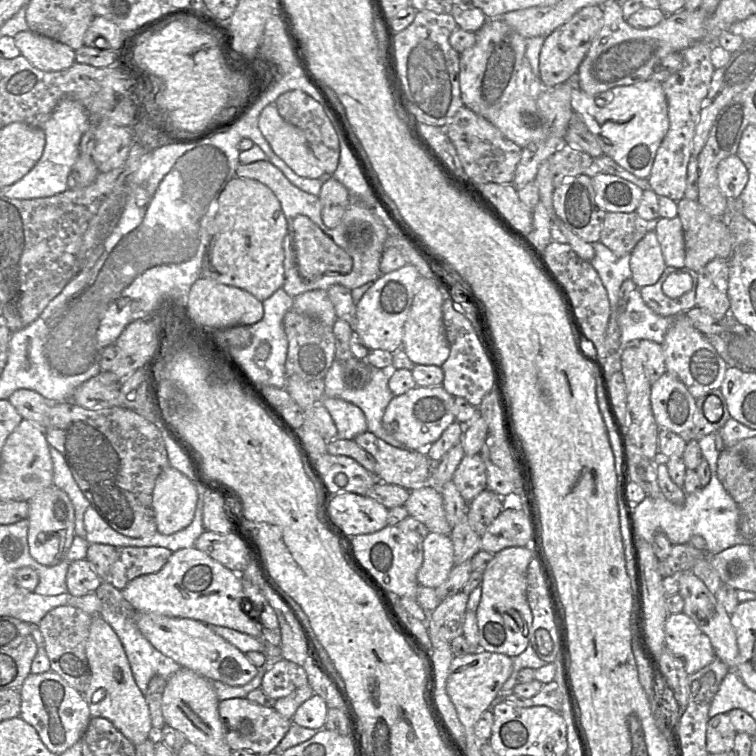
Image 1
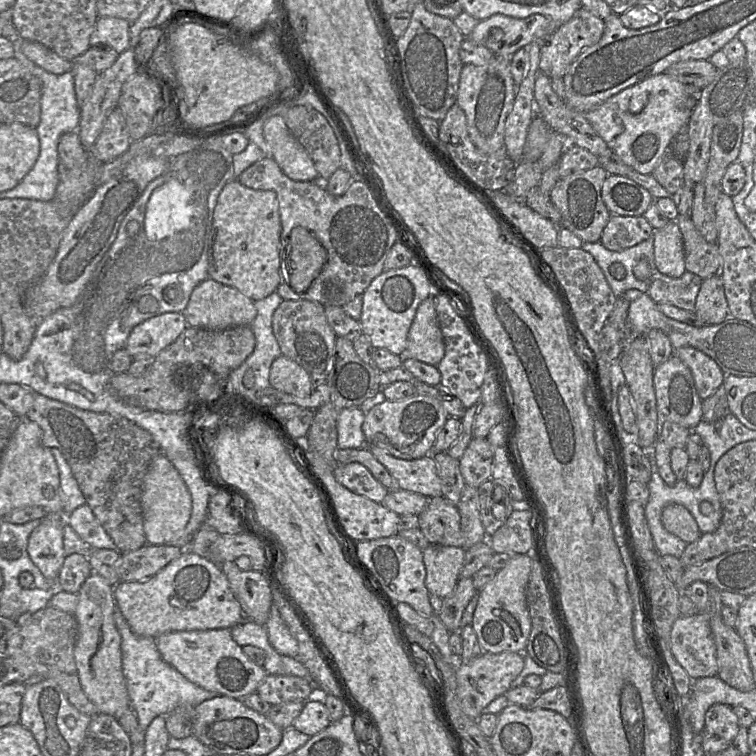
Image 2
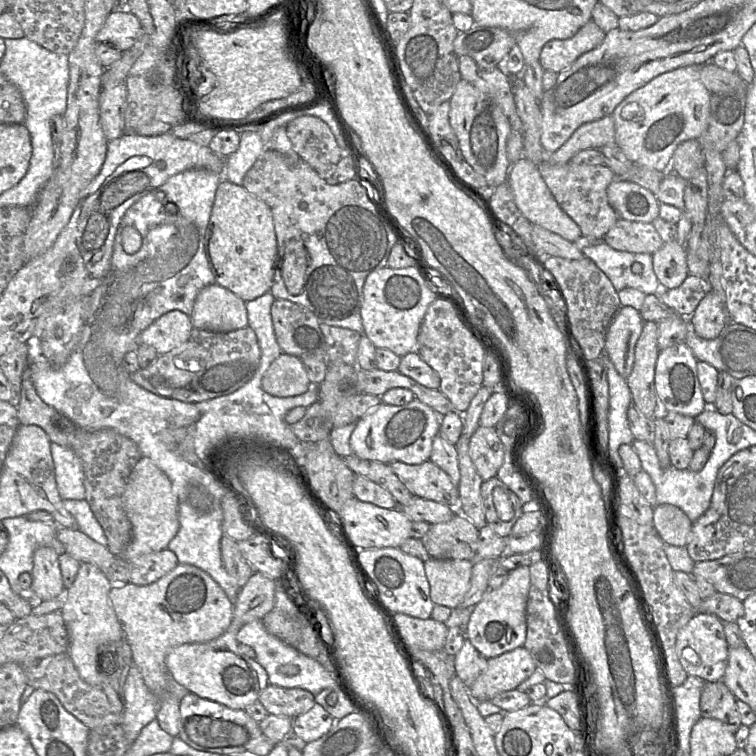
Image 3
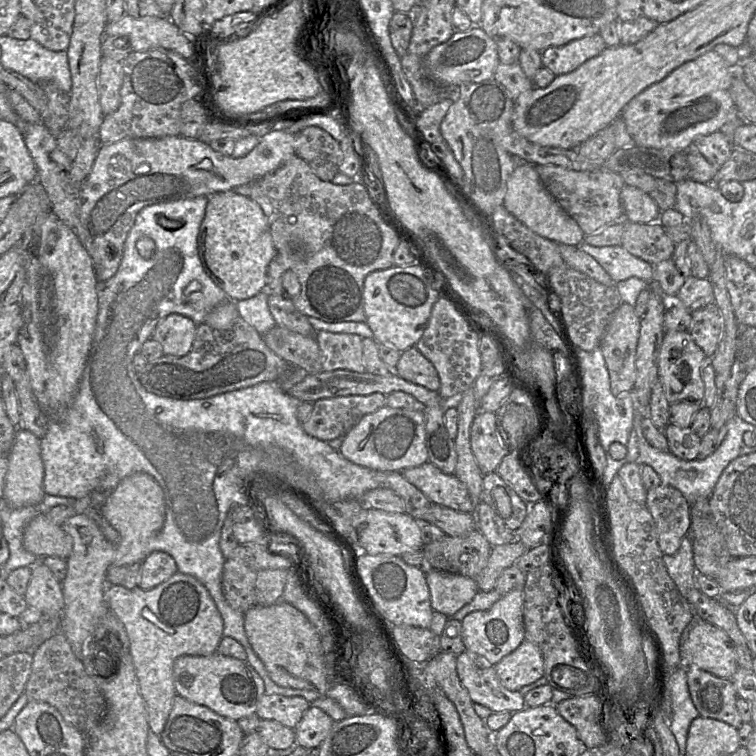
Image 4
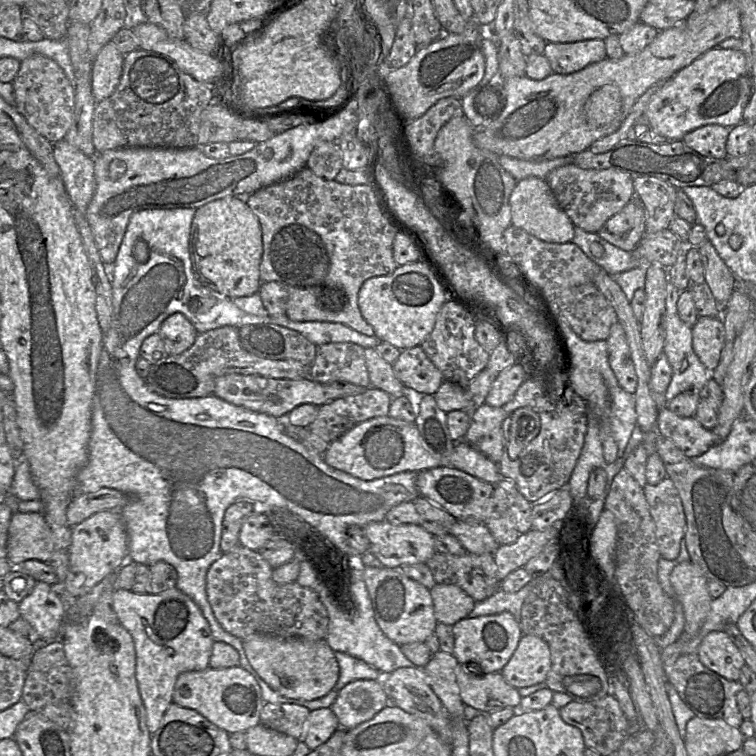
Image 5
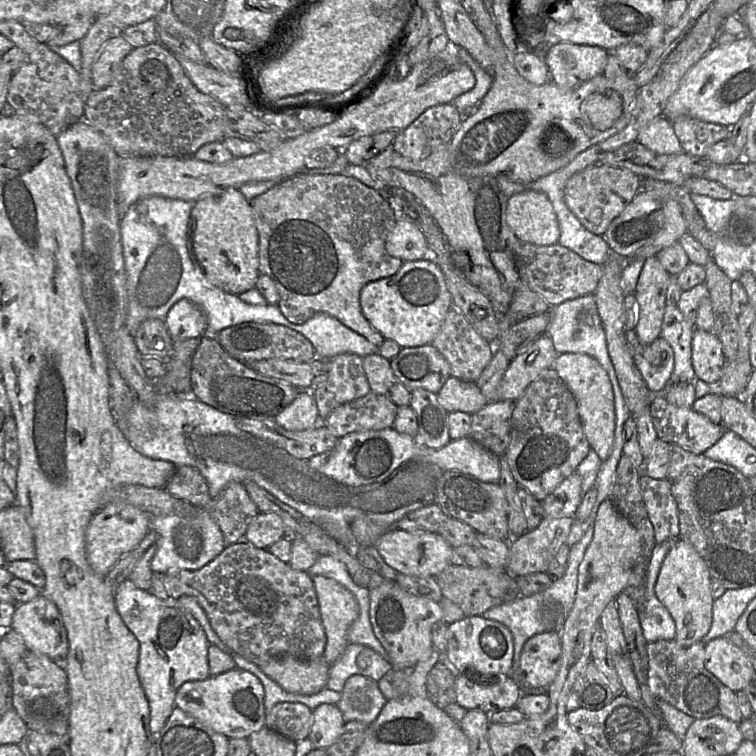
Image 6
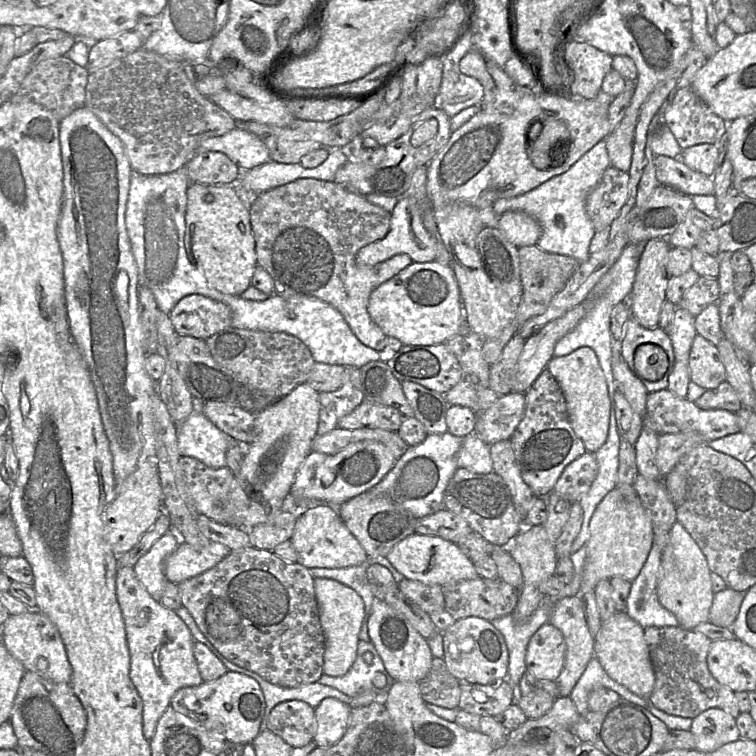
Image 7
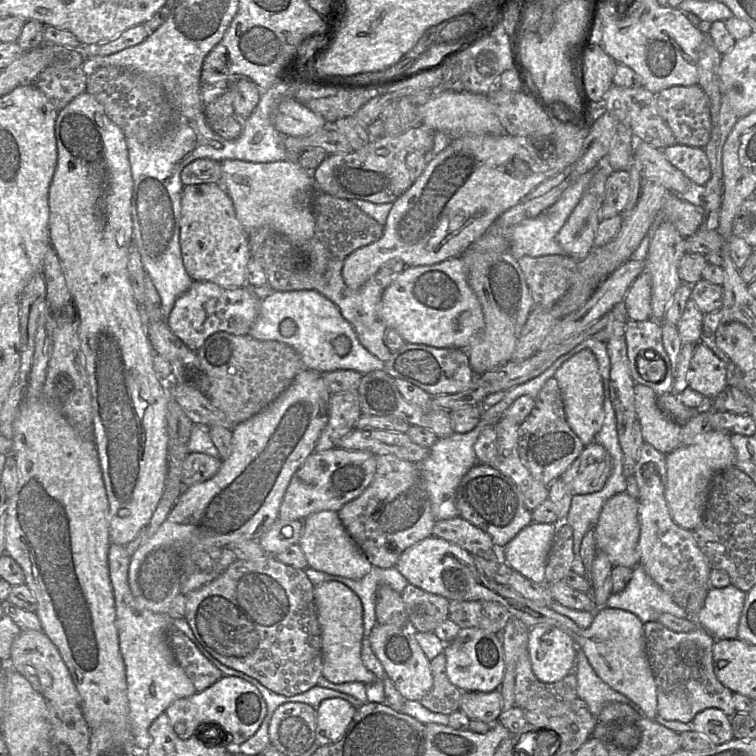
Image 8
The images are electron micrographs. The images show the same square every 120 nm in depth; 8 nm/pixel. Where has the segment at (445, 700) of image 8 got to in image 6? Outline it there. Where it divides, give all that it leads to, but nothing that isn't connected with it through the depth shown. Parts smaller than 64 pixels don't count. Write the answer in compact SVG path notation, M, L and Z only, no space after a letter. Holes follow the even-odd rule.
M438 661L429 671L426 678L428 698L439 709L456 703L455 679L457 673L451 666Z

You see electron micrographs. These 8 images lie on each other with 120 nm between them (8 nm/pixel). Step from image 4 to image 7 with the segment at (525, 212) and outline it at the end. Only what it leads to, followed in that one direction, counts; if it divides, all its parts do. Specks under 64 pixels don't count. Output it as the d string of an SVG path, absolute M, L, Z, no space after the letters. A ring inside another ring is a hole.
M520 211L505 212L498 225L506 239L518 248L536 245L542 234L537 220Z

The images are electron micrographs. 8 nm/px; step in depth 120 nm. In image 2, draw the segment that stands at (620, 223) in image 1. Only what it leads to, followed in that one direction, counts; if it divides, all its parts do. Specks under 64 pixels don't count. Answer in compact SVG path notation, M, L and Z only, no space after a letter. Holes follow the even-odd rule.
M611 215L604 228L600 242L611 251L633 247L653 235L652 226L641 216Z

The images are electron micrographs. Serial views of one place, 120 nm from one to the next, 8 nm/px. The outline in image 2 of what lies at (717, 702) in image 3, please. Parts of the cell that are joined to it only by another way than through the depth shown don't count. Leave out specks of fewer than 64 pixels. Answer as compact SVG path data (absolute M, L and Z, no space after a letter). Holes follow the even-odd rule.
M715 703L705 714L703 732L733 742L739 731L738 718L733 708L727 704Z

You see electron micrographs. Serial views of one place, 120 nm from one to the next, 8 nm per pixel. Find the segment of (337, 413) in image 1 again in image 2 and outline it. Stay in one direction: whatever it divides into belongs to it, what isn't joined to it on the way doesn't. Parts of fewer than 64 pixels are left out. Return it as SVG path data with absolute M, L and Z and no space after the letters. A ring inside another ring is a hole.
M350 407L343 409L337 419L337 447L359 449L366 446L362 425L366 409Z

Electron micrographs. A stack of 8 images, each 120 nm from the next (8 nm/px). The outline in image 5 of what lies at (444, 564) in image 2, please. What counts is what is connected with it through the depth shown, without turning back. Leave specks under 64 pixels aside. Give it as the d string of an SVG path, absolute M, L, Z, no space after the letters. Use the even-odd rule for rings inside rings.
M435 584L430 589L433 601L434 615L438 623L454 625L468 618L475 601L460 587L449 584Z

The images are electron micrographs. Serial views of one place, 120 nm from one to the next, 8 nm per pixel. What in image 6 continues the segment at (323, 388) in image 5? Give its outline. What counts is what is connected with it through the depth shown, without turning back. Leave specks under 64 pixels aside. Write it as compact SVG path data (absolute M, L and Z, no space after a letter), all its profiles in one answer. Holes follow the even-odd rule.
M202 336L191 362L191 397L233 417L274 419L300 393L286 381L264 376L231 357L215 336Z

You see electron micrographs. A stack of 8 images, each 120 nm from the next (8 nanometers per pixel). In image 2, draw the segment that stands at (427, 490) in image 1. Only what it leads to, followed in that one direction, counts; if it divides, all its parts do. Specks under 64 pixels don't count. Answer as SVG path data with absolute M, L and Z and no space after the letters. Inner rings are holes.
M445 497L429 498L428 505L418 515L418 521L430 544L463 547L459 511Z

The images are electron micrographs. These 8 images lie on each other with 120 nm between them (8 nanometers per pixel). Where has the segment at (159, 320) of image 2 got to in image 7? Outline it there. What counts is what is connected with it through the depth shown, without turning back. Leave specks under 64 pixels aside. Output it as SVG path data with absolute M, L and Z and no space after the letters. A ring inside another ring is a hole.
M200 294L183 297L168 316L177 334L203 340L232 327L230 308Z

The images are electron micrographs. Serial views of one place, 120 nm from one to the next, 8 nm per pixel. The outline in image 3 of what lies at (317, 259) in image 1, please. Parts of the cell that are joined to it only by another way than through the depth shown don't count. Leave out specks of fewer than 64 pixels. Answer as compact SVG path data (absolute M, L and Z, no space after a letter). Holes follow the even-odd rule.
M290 239L282 264L282 278L290 294L298 295L303 290L307 267L308 254L302 240Z

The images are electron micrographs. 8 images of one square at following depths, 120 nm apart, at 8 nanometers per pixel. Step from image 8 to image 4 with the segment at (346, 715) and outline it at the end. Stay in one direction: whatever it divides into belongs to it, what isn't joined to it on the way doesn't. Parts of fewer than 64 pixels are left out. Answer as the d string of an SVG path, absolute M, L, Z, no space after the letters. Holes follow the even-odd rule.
M310 706L295 728L296 744L316 750L334 725L333 719L318 707Z

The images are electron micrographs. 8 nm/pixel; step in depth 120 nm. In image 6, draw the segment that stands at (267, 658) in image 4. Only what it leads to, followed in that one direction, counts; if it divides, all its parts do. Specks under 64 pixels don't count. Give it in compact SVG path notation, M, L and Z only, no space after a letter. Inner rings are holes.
M284 656L258 666L265 675L285 691L311 695L326 687L331 665L323 656L313 660L300 660L292 656Z

